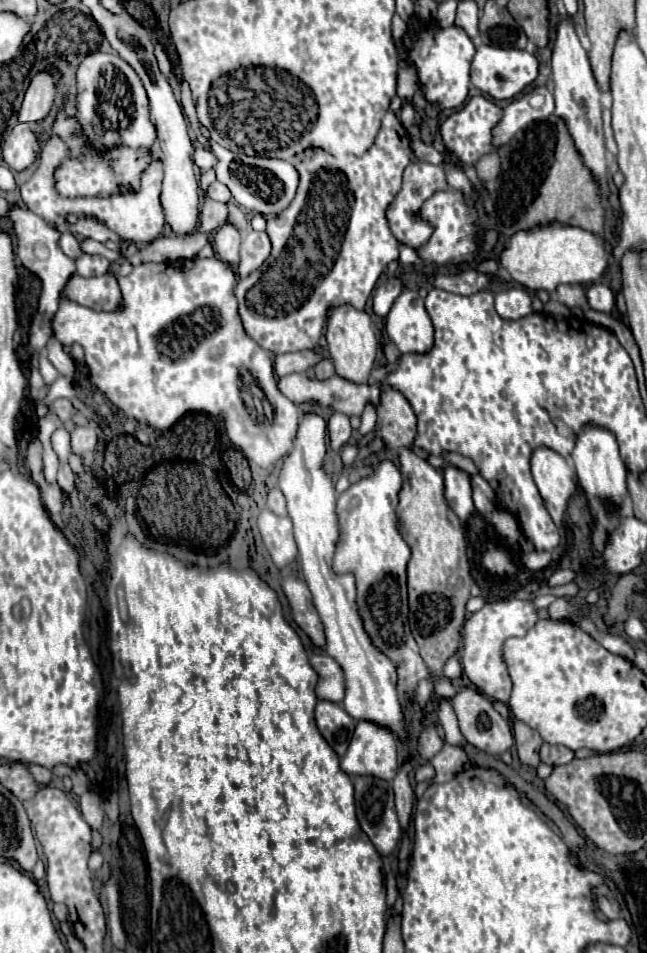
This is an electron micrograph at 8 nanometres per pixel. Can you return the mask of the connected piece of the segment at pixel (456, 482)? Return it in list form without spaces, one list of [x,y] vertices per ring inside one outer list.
[[[448,465],[444,469],[444,495],[448,499],[448,505],[452,511],[460,517],[462,523],[472,515],[474,511],[474,501],[472,501],[472,483],[470,475],[464,473],[458,467]]]

